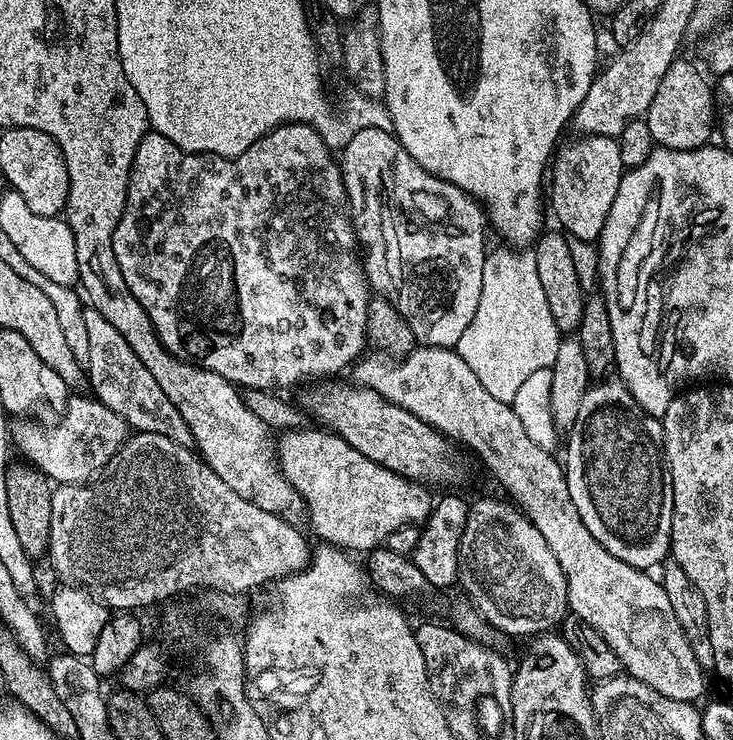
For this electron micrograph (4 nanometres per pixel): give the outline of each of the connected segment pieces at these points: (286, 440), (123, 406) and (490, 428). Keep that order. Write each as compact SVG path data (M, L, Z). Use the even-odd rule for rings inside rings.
M305 426L293 428L279 437L276 445L276 458L280 466L280 472L294 486L294 490L304 499L306 517L312 523L314 531L320 535L319 539L327 544L335 544L337 548L343 548L352 554L367 554L374 548L379 548L387 541L389 534L398 530L398 526L407 524L423 525L432 513L434 496L423 484L416 484L405 476L394 474L358 454L354 446L327 430L319 430L317 427Z
M108 322L104 328L86 328L90 345L86 364L104 364L104 368L96 368L96 372L104 372L104 376L100 376L100 384L88 384L93 397L121 416L131 429L162 434L179 445L191 447L194 444L193 435L182 414L163 393L162 386L155 381L150 370L142 365L142 360L131 349L126 338L122 334L112 336L112 327ZM100 332L104 332L104 336L100 336ZM100 352L104 352L104 356L100 356ZM116 352L128 352L128 356L120 356L120 360L116 360Z
M417 346L408 356L399 358L385 356L383 352L377 351L373 351L371 355L365 355L351 365L351 379L359 387L382 394L382 398L386 398L394 406L410 410L410 414L414 414L430 427L437 428L449 441L461 440L470 451L476 452L477 458L492 471L493 478L508 491L507 499L532 521L538 534L546 538L546 546L554 550L554 556L558 558L558 564L566 574L568 612L594 626L606 638L606 644L620 659L621 669L627 675L658 690L658 694L666 694L666 698L674 698L687 704L703 701L703 696L708 692L709 673L698 662L678 617L674 614L674 606L670 606L670 598L666 595L663 583L657 577L655 580L647 571L614 558L614 554L607 552L602 542L598 542L598 538L594 538L594 534L586 530L574 506L574 498L570 498L563 463L557 457L555 460L552 452L542 450L542 446L538 446L527 436L512 405L493 398L486 391L486 386L478 382L474 370L470 370L470 366L466 366L466 362L462 362L460 355L453 349Z

